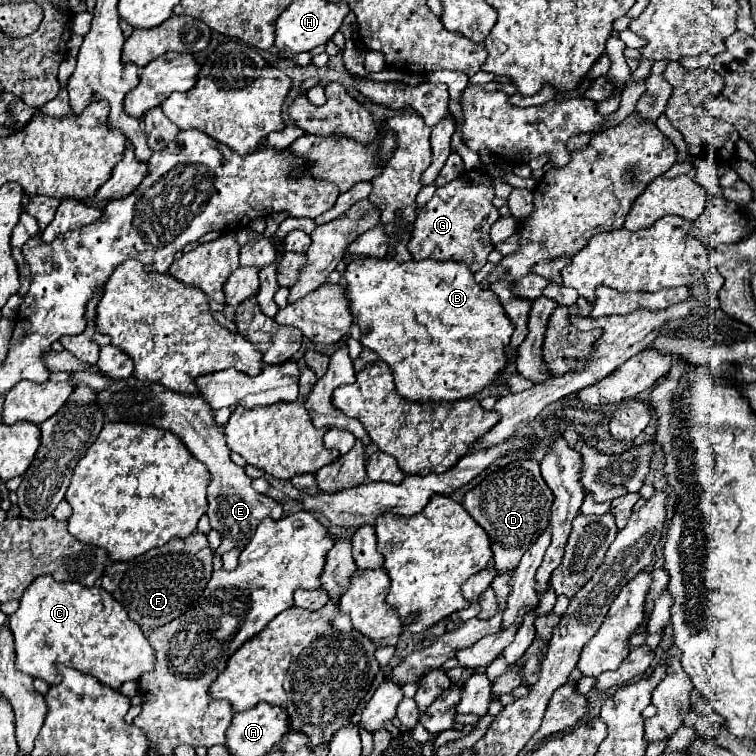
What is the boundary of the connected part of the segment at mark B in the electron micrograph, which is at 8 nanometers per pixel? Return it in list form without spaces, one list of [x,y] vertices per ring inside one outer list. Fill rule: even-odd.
[[[366,258],[348,264],[344,276],[348,282],[346,298],[360,326],[360,342],[392,368],[396,392],[404,400],[420,404],[464,400],[492,384],[506,368],[506,346],[510,344],[514,326],[498,296],[482,288],[466,264],[436,260],[398,264],[386,258]]]

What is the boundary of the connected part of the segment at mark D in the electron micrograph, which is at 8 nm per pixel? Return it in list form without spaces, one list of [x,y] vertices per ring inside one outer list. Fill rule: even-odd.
[[[526,458],[508,464],[508,468],[498,468],[486,476],[476,488],[464,494],[462,506],[488,534],[494,554],[492,568],[498,576],[502,572],[510,572],[510,568],[516,568],[522,554],[530,550],[538,536],[548,528],[552,492],[540,476],[538,462],[534,458]]]

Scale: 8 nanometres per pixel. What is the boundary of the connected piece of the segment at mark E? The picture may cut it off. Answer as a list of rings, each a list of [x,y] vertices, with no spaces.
[[[134,376],[126,380],[110,380],[106,390],[96,392],[96,404],[104,412],[108,422],[132,422],[132,424],[152,424],[174,432],[188,450],[208,466],[212,482],[208,486],[208,518],[210,526],[220,532],[222,544],[214,550],[216,556],[230,552],[230,548],[246,548],[254,528],[268,516],[282,516],[282,504],[270,496],[258,494],[250,486],[250,478],[244,468],[230,460],[230,450],[226,446],[224,428],[214,424],[214,410],[194,394],[180,394],[162,388],[162,384],[146,384]]]

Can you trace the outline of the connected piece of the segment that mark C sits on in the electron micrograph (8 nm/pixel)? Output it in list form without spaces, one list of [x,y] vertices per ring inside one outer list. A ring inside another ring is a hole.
[[[38,576],[22,594],[18,610],[8,616],[8,626],[16,640],[16,668],[32,678],[42,678],[44,682],[60,684],[62,676],[56,664],[76,668],[84,674],[98,678],[98,682],[118,690],[126,680],[138,680],[144,672],[154,666],[154,650],[146,640],[140,626],[128,618],[124,606],[102,586],[82,586],[78,582],[56,582],[52,576]]]

